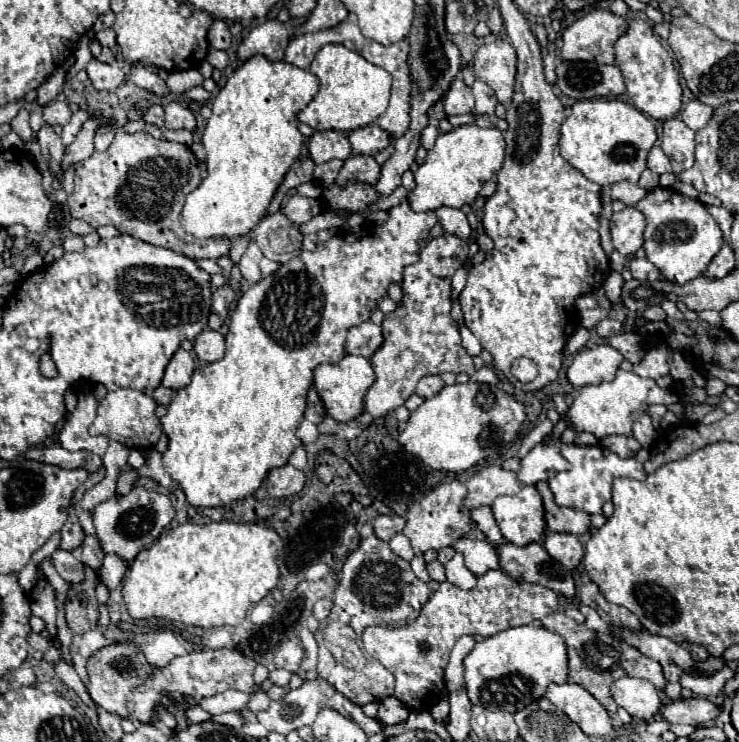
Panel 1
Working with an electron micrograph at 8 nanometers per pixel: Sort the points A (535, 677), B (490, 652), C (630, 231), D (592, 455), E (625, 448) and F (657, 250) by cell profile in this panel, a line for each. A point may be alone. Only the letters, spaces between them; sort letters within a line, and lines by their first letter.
A B
C
D
E
F

